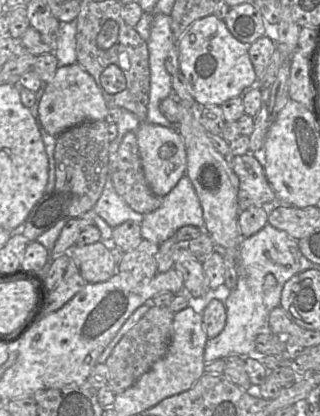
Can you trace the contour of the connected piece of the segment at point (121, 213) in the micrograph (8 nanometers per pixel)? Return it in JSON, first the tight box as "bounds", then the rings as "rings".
{"bounds":[92,168,145,228],"rings":[[[110,168],[101,196],[92,210],[113,228],[129,220],[141,223],[145,217],[130,208],[118,195],[112,183]]]}

